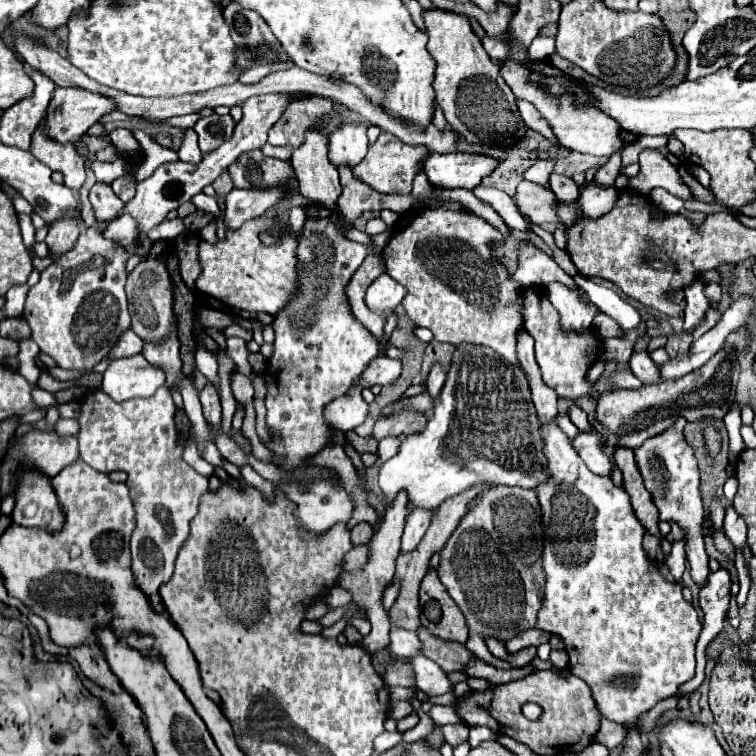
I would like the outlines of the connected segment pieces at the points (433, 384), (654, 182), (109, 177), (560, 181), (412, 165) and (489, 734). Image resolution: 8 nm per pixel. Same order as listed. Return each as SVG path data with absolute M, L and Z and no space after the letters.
M433 364L430 370L429 378L427 378L427 388L433 394L433 398L439 396L445 382L445 370L441 364Z
M643 150L639 154L639 166L639 174L631 180L631 188L635 188L639 194L647 196L649 190L659 186L683 200L693 198L693 192L687 184L683 184L677 168L659 150Z
M121 158L115 160L115 162L111 162L111 164L95 160L91 164L91 168L93 168L95 176L97 176L97 182L101 182L101 184L111 184L113 180L117 180L117 178L121 178L121 176L127 174L127 166L123 164Z
M551 174L549 182L551 182L553 194L557 196L557 200L561 204L571 204L571 202L577 200L579 188L577 188L577 184L571 178L565 178L565 176L559 176L559 174Z
M381 132L377 142L369 148L365 160L353 168L355 178L371 186L373 190L381 194L411 194L413 188L413 178L417 176L423 158L429 154L425 146L411 146L403 144L399 138L395 138L389 132Z
M485 726L471 728L471 732L469 732L469 744L471 744L471 748L479 746L479 744L485 742L485 740L495 740L495 738L497 738L497 734L495 734L493 730L485 728Z

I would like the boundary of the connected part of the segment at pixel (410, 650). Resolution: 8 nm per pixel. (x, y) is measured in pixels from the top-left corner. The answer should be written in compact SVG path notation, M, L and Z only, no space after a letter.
M391 624L391 656L403 656L403 658L411 658L421 654L421 642L417 638L415 632L409 630L401 630L399 626Z

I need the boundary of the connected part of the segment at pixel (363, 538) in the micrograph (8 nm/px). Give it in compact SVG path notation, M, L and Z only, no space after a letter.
M359 522L351 528L351 542L353 546L363 546L363 544L369 544L373 536L373 528L367 524L367 522Z

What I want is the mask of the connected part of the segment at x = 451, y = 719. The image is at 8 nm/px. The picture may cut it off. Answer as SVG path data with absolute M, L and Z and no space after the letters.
M435 705L431 708L428 713L431 716L431 719L435 724L445 725L445 724L455 724L461 722L461 719L456 713L454 713L454 707L451 706L443 706L443 705Z

